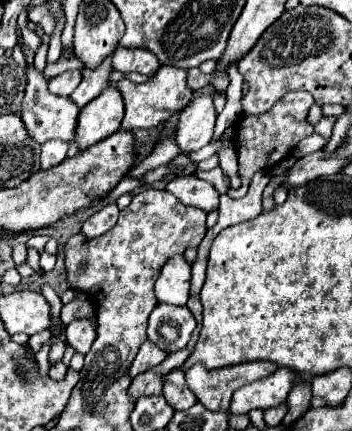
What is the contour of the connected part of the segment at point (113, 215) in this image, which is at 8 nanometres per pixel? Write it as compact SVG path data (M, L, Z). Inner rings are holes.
M115 203L105 205L101 211L93 213L93 215L83 223L81 233L83 233L87 239L95 239L95 237L107 233L107 231L117 223L117 213L119 213L119 209L117 209Z

